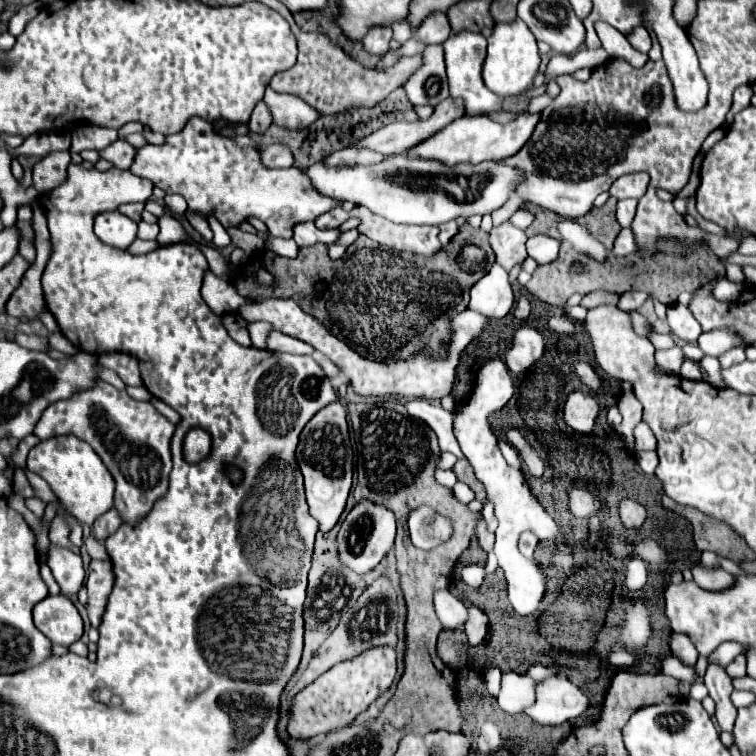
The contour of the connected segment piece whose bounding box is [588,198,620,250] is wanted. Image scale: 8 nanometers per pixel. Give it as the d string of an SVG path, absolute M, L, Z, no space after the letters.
M610 198L602 208L592 208L588 216L590 216L590 232L602 242L606 242L606 248L610 250L610 240L614 242L614 238L620 232L620 224L616 222L616 198Z

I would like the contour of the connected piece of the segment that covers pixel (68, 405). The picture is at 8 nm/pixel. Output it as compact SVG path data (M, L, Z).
M96 382L94 388L82 390L68 400L58 400L48 406L34 428L40 440L72 434L88 442L102 458L104 466L116 480L116 510L124 522L138 522L152 504L168 490L172 470L170 442L176 426L168 422L150 402L138 402L106 382Z

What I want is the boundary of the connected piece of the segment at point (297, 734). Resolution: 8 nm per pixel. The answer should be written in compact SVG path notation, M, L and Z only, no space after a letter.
M378 646L364 650L362 654L332 666L314 684L306 686L292 704L292 718L288 732L292 738L314 738L318 734L328 734L336 728L352 722L360 712L364 712L384 690L388 690L396 676L396 648Z

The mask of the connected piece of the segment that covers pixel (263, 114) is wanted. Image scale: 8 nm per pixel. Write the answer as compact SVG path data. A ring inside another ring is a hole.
M262 100L262 102L258 102L258 106L254 108L252 118L250 118L250 122L248 122L250 132L262 134L270 124L272 124L272 114L270 114L270 108L268 108L268 106L264 104L264 100Z

